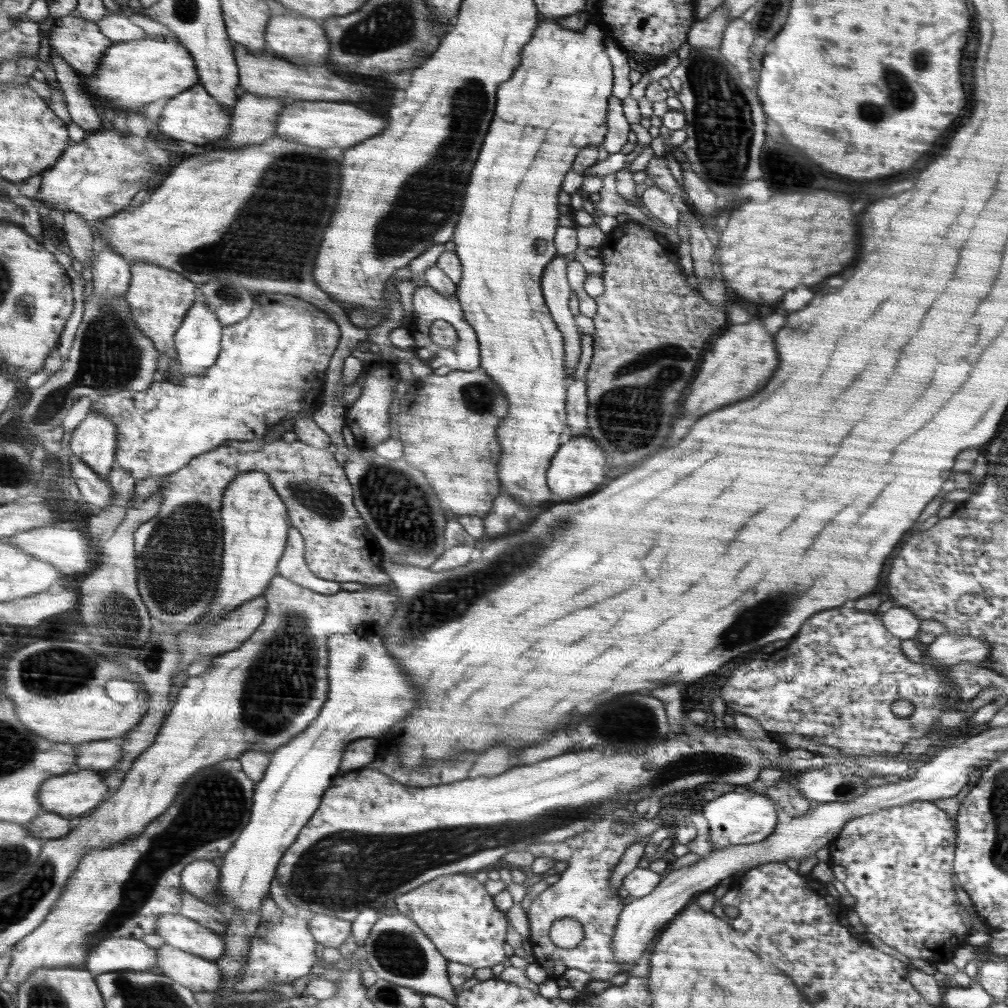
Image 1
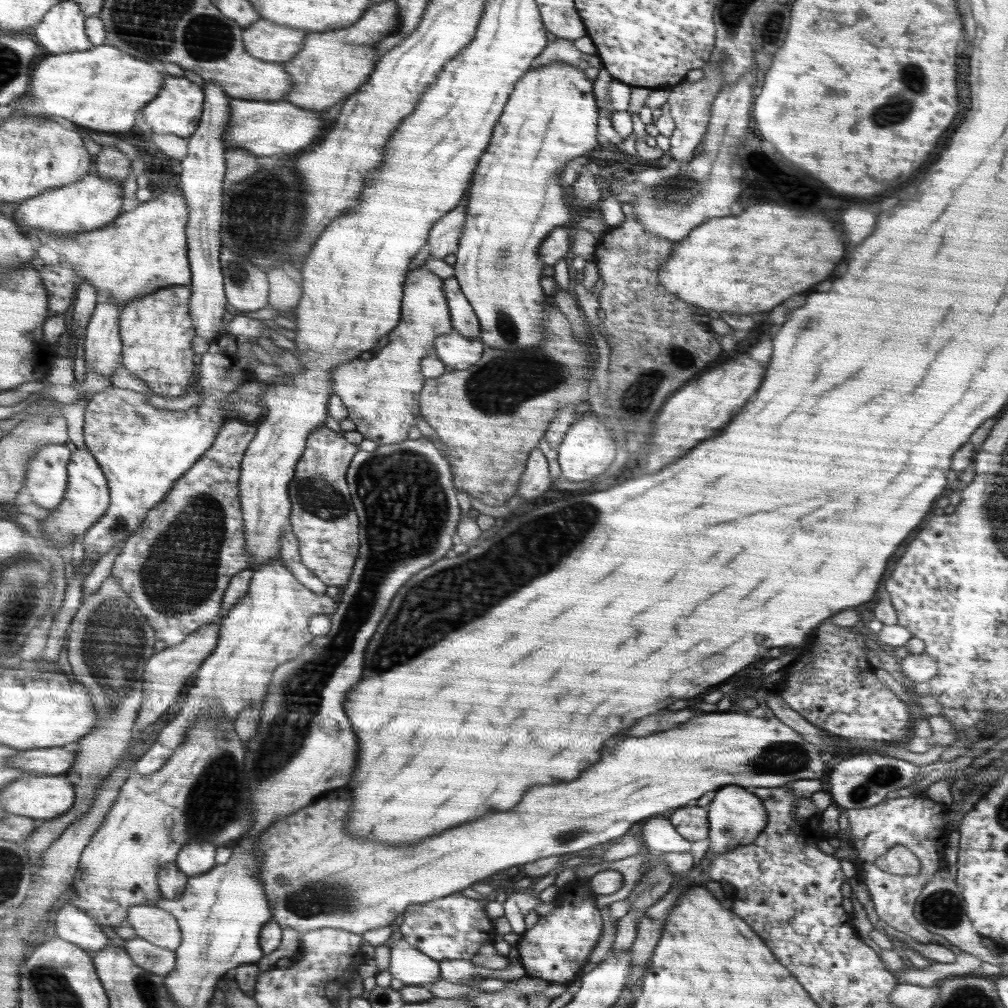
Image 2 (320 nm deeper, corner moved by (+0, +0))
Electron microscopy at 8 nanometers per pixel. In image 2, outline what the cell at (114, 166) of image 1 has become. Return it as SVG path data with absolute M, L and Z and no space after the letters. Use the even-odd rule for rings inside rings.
M93 171L78 183L57 186L44 194L28 198L17 204L13 218L20 218L22 230L44 230L54 234L80 234L111 225L122 212L122 188L104 182L103 175Z

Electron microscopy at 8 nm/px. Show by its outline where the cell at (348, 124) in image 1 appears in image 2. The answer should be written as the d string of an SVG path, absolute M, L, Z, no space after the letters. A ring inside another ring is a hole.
M232 100L232 130L228 130L228 148L245 148L256 156L292 154L316 140L322 128L320 116L302 110L290 102L264 102L264 100Z

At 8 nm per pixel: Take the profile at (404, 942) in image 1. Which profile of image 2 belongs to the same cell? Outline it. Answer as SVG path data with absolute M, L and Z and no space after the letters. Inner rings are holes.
M403 938L388 940L390 965L386 968L393 978L405 985L427 986L440 979L439 961L410 946Z

